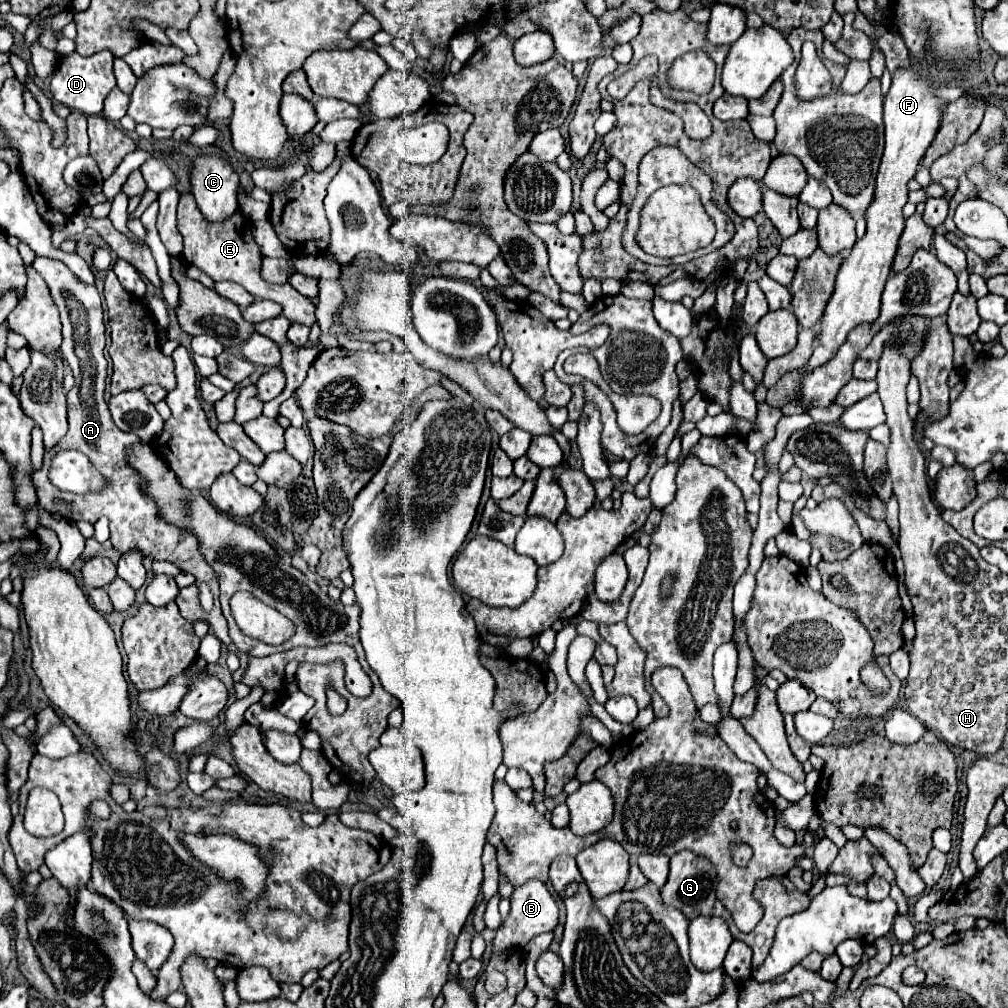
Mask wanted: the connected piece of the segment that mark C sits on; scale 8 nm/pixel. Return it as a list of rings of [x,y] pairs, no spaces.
[[[199,154],[189,170],[189,182],[191,182],[191,194],[197,200],[199,210],[203,216],[211,222],[221,222],[229,218],[233,212],[239,210],[237,206],[237,194],[239,194],[239,176],[235,168],[223,160],[217,154]]]

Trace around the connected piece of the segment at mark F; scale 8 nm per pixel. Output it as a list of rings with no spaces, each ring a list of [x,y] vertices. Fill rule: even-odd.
[[[915,66],[909,70],[897,70],[893,74],[893,84],[885,96],[885,152],[881,158],[879,174],[877,174],[877,186],[871,206],[867,208],[865,222],[867,232],[861,240],[855,242],[849,256],[843,260],[841,270],[837,274],[835,292],[827,304],[827,310],[823,314],[819,338],[813,346],[813,356],[809,358],[807,366],[815,368],[831,360],[839,346],[845,342],[849,330],[861,322],[873,322],[879,316],[879,304],[881,304],[881,292],[885,288],[889,268],[893,264],[893,256],[897,252],[897,240],[903,232],[905,220],[901,214],[901,208],[907,202],[907,182],[915,176],[917,166],[931,144],[931,140],[937,134],[939,118],[943,100],[933,96],[931,88],[935,86],[933,80],[919,74]]]

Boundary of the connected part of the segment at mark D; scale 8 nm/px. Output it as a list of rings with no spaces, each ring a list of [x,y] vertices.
[[[77,52],[65,56],[51,76],[49,88],[51,88],[53,100],[65,104],[71,110],[79,110],[83,114],[101,114],[105,96],[115,88],[113,60],[115,58],[111,52],[99,52],[99,54],[93,54],[89,58],[77,56]]]

